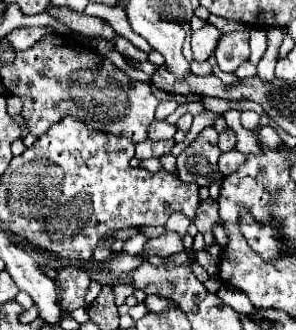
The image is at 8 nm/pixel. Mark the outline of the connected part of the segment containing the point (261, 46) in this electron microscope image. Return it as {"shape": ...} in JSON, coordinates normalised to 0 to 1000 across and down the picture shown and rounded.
{"shape":[[[845,88],[845,191],[872,197],[872,185],[885,179],[892,155],[899,155],[899,94],[878,88]]]}

